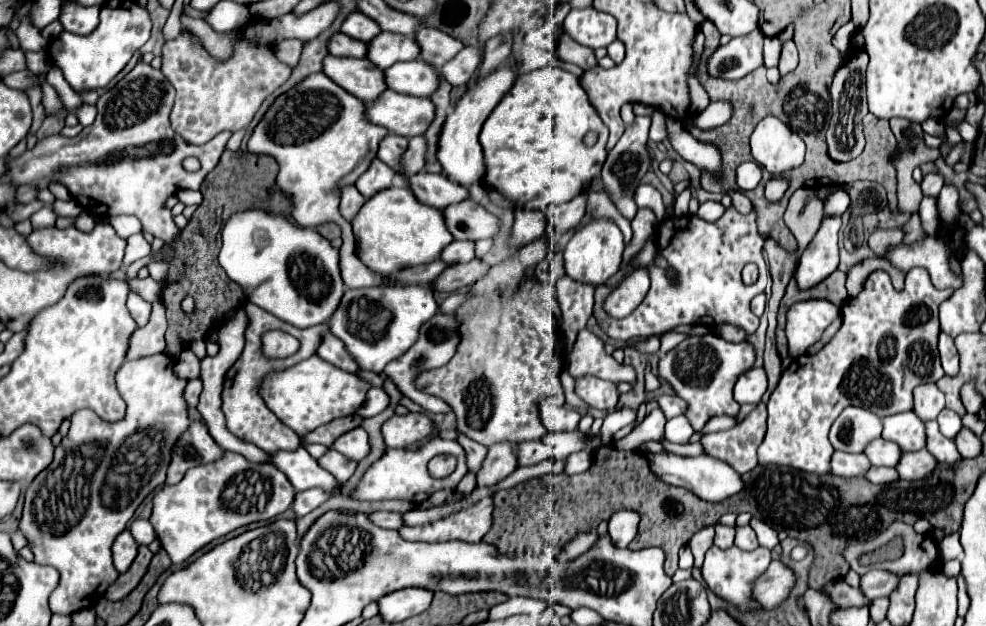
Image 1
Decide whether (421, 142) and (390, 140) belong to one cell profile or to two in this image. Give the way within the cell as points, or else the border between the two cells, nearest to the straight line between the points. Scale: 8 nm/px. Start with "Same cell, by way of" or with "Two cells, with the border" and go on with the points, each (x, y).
Two cells, with the border (409, 139), (408, 149), (404, 152), (402, 160), (404, 174), (411, 176)

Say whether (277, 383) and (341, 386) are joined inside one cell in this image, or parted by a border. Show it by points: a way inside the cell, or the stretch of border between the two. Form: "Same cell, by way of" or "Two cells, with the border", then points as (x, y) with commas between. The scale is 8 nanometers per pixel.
Same cell, by way of (314, 384), (327, 394)

